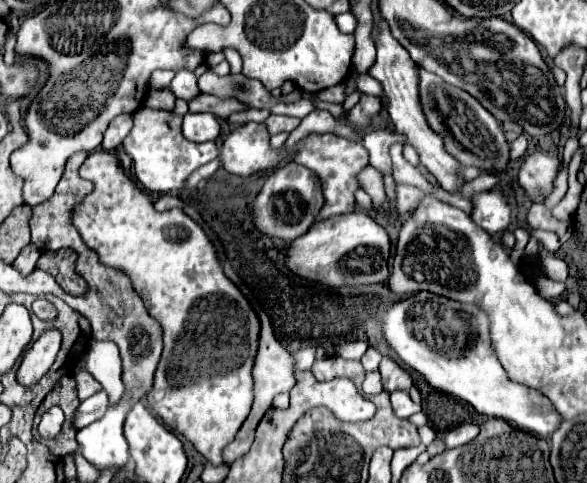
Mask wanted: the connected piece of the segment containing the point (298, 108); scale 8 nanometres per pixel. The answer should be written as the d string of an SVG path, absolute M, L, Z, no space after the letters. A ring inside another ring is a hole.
M300 99L296 103L278 103L272 107L272 113L280 113L280 115L292 115L292 117L298 117L298 119L304 119L310 111L314 111L316 105L312 99Z

